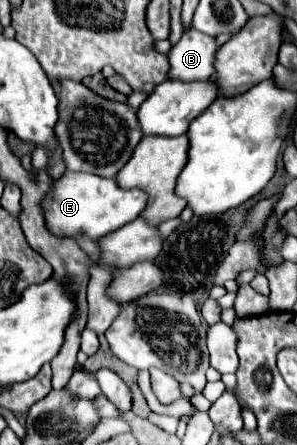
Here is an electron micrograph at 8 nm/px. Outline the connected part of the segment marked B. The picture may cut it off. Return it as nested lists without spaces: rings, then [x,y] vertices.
[[[190,29],[182,35],[182,39],[172,45],[168,53],[170,73],[168,79],[178,81],[206,81],[214,73],[214,53],[216,53],[214,37],[198,33]]]

